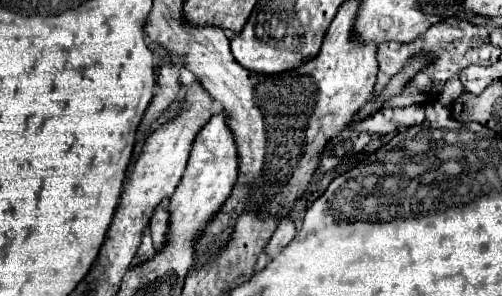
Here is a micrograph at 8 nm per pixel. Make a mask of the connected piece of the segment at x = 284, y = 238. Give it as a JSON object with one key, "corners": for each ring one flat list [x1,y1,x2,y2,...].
{"corners":[[284,216,280,222,278,222,278,228,276,232,272,234,268,246,266,246,266,252,270,258,274,258,274,254,278,254,278,250,282,250,296,234,296,228,294,228,294,222,292,222,292,216]]}

